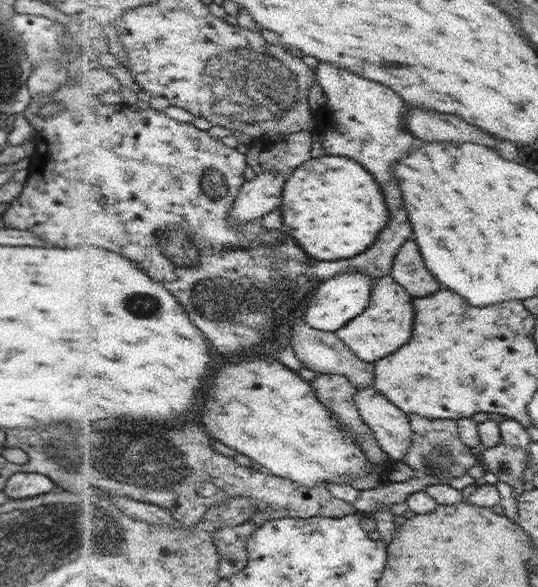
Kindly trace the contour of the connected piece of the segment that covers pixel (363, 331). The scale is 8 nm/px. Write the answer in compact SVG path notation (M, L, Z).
M392 274L376 279L369 308L336 333L363 359L377 363L411 342L415 332L413 296Z

